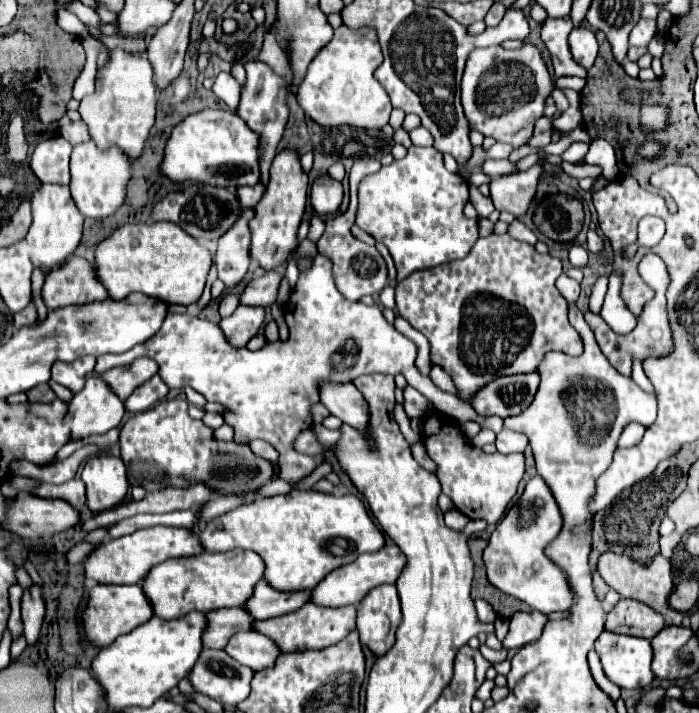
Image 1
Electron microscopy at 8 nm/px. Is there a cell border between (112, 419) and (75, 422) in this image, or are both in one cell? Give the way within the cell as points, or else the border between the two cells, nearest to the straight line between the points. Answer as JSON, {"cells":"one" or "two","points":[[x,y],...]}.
{"cells":"one","points":[[98,426]]}

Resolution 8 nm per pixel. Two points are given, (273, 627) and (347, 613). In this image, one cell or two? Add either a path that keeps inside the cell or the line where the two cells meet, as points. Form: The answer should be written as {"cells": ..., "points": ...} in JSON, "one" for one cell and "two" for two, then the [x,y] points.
{"cells":"one","points":[[311,611],[323,620]]}

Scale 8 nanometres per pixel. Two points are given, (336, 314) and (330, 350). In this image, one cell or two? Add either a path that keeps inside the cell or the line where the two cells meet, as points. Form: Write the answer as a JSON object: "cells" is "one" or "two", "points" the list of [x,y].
{"cells":"one","points":[[341,332]]}

